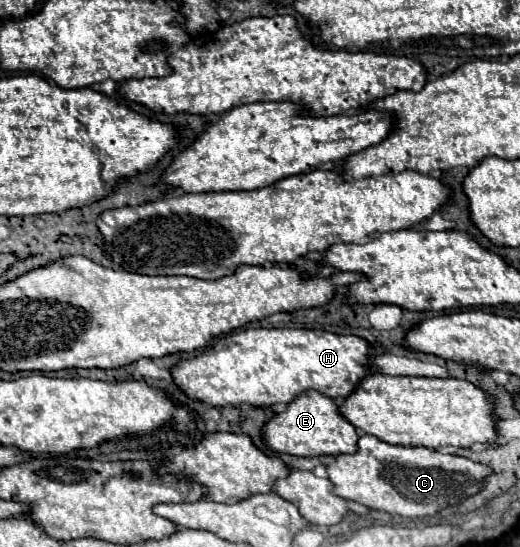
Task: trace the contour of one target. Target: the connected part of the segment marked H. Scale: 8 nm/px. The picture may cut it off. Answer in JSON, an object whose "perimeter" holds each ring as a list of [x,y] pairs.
{"perimeter":[[[241,329],[219,337],[209,349],[191,359],[183,359],[171,367],[175,387],[193,401],[213,407],[237,407],[241,403],[253,407],[287,405],[297,395],[315,389],[325,397],[343,399],[369,373],[369,343],[353,335],[335,335],[321,329]]]}

